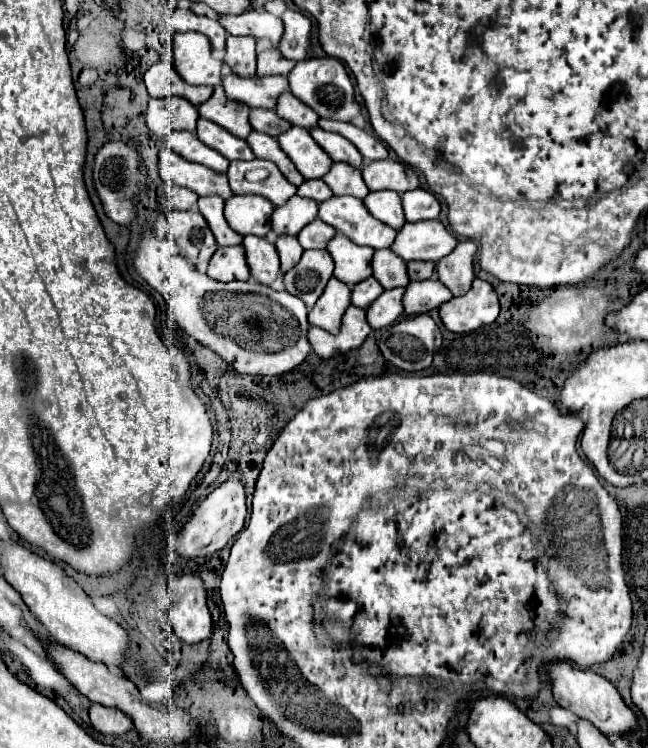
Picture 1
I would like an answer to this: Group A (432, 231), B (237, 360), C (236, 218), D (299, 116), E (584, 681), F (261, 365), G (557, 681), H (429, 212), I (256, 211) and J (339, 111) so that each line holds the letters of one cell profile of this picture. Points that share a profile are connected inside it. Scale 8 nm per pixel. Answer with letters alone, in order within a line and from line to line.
A
B F
C I
D
E G
H
J

